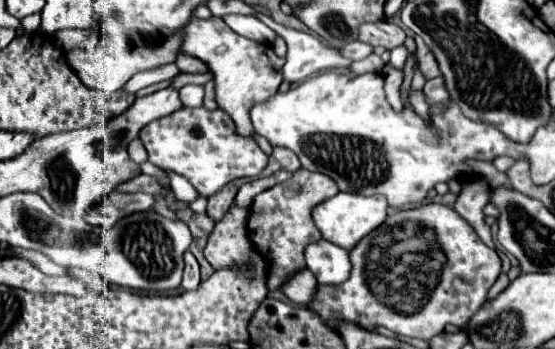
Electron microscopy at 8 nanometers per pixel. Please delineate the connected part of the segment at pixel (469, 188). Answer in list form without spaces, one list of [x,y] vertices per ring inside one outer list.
[[[467,182],[461,188],[461,194],[455,202],[455,210],[473,226],[477,236],[489,248],[497,250],[495,242],[491,240],[491,228],[483,222],[483,206],[489,202],[489,188],[483,182]]]

